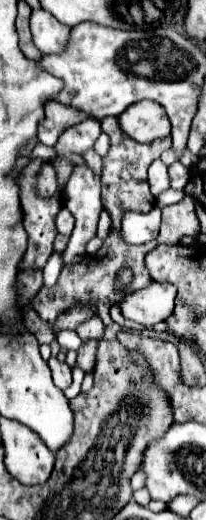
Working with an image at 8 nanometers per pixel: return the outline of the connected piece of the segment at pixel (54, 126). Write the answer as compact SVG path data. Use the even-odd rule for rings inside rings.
M47 102L45 118L37 126L37 138L45 146L55 146L59 134L65 128L69 128L73 124L79 124L79 122L83 122L87 118L89 116L85 112L81 112L81 110L75 110L71 106L63 106L59 102Z

